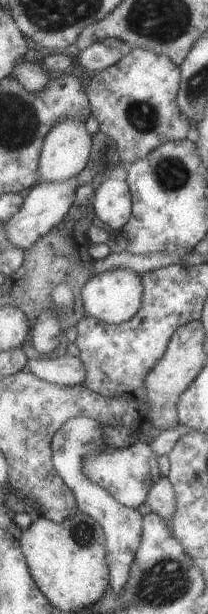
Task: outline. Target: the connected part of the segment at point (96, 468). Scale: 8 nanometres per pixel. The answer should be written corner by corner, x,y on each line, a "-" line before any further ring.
138,442
127,448
108,448
98,455
88,456
83,467
94,482
103,485
120,503
129,508
138,509
142,503
147,502
151,489
163,478
160,465
158,465
158,457
149,442

